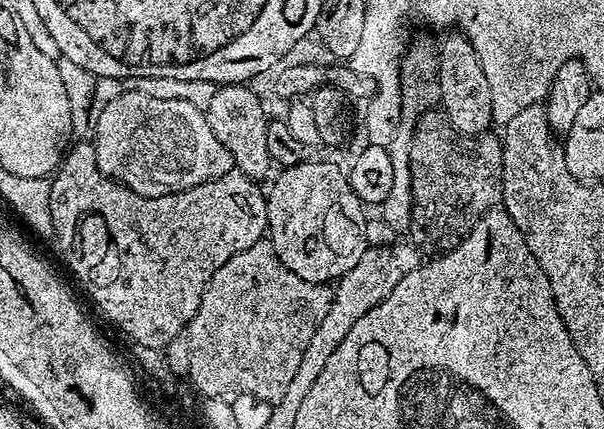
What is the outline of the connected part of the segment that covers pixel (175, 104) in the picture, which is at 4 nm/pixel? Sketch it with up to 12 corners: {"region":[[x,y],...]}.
{"region":[[125,91],[94,120],[101,173],[143,197],[234,169],[207,112]]}

